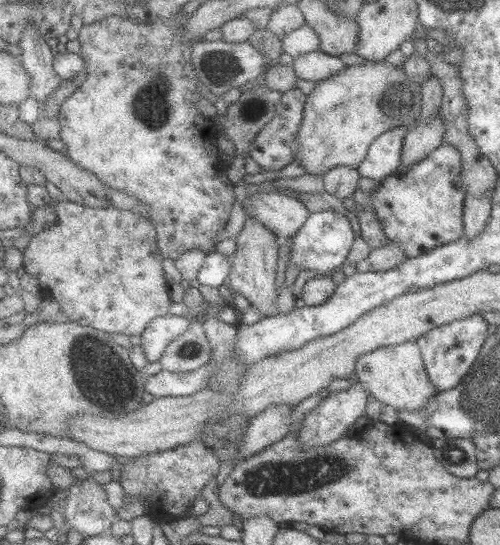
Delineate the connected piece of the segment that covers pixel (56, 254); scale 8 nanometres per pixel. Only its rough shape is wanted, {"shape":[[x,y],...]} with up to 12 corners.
{"shape":[[60,197],[25,270],[69,321],[141,337],[173,305],[156,226]]}

